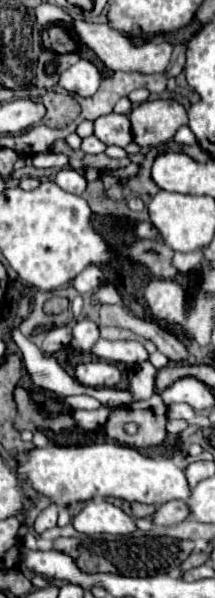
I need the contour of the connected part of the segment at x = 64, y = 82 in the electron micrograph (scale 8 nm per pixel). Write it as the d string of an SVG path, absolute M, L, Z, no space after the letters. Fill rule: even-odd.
M79 59L59 79L59 85L63 89L67 89L69 93L77 93L81 97L91 97L97 91L99 83L101 83L101 75L97 67L87 59Z

